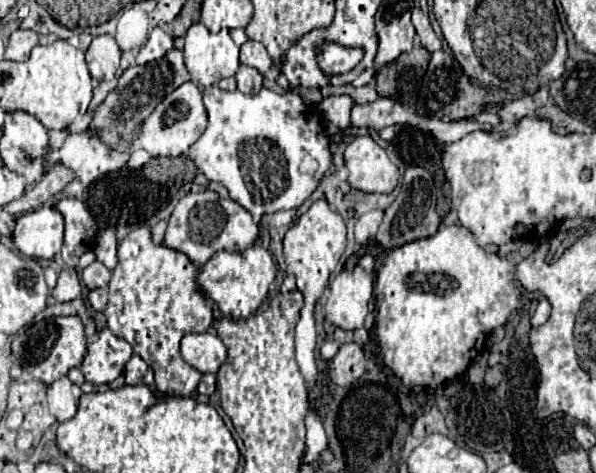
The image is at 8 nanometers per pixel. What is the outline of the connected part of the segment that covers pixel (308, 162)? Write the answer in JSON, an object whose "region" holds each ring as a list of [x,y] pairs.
{"region":[[[213,85],[203,91],[203,103],[209,113],[209,125],[191,145],[189,157],[209,181],[223,183],[229,189],[229,197],[243,205],[255,221],[265,213],[297,209],[317,189],[321,177],[331,165],[329,137],[319,119],[320,114],[315,113],[312,105],[305,105],[299,95],[293,91],[277,95],[265,87],[257,95],[243,95],[241,91],[223,91]]]}

